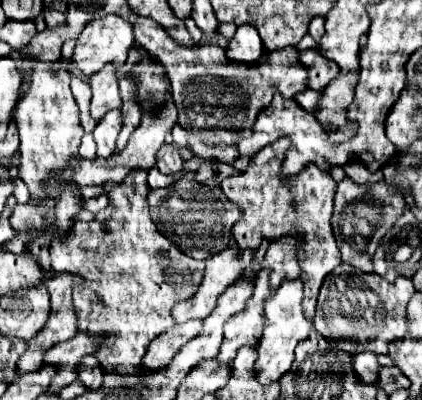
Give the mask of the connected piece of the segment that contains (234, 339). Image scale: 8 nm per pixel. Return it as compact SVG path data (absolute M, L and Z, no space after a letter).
M261 271L255 281L255 293L251 301L247 301L247 309L231 317L225 325L225 339L219 349L217 359L221 363L231 365L235 359L235 353L243 345L255 345L261 339L263 325L265 325L265 299L269 297L269 273Z

